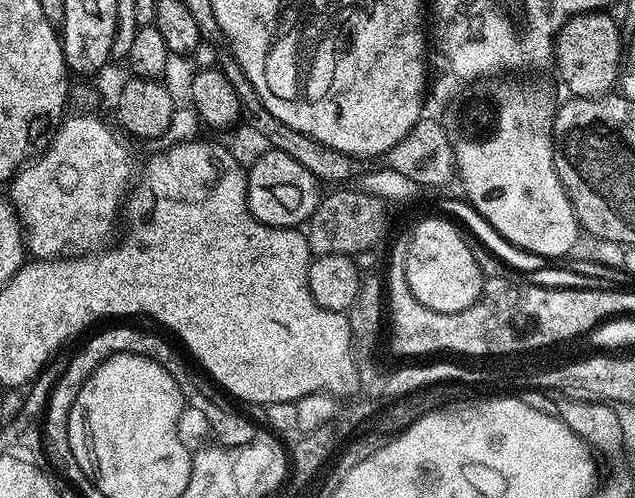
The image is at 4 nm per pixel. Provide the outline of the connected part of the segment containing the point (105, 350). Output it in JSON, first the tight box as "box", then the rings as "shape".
{"box":[45,327,193,461],"shape":[[[107,327],[104,331],[97,332],[92,339],[86,339],[82,340],[82,342],[84,341],[83,348],[75,356],[72,354],[68,358],[65,373],[61,373],[57,385],[51,390],[45,412],[46,438],[47,435],[51,438],[56,453],[65,461],[71,459],[71,448],[67,446],[67,422],[69,421],[69,413],[73,409],[73,401],[77,401],[77,393],[81,393],[85,381],[89,381],[93,372],[109,357],[114,355],[140,355],[153,360],[154,363],[160,363],[171,374],[173,381],[193,379],[192,372],[179,360],[178,353],[161,336],[154,335],[151,331],[142,331],[139,327]]]}

